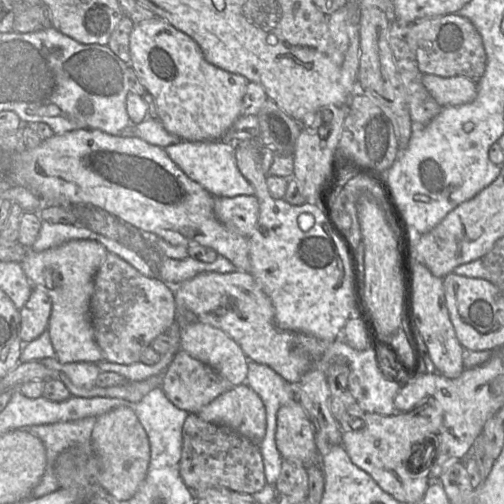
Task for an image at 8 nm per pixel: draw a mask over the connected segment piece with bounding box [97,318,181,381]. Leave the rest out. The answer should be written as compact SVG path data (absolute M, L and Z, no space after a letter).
M177 318L176 323L174 323L174 325L166 333L168 333L171 337L171 346L165 354L160 355L161 357L159 362L154 365L146 365L140 361L133 364L124 365L103 360L98 362L97 366L101 372L116 372L124 376L129 381L141 381L150 376L164 373L176 353L181 350Z

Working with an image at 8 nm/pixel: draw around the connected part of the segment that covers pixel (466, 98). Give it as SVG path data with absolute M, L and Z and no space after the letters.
M424 74L422 82L431 96L442 107L471 103L477 96L476 83L463 76L444 78L433 74Z

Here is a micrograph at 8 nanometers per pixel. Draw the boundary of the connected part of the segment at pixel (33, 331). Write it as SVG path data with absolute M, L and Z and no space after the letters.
M33 287L29 299L19 310L18 336L24 343L33 341L47 330L51 314L51 300L39 287Z

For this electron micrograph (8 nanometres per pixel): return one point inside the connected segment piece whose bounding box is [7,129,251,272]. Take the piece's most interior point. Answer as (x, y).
(135, 181)

